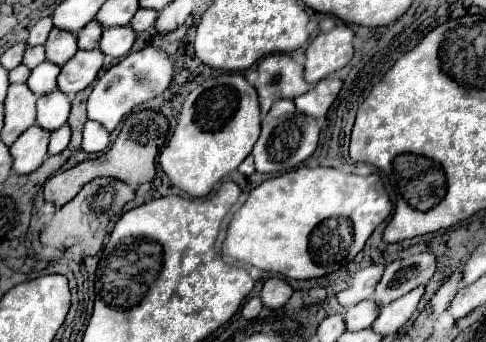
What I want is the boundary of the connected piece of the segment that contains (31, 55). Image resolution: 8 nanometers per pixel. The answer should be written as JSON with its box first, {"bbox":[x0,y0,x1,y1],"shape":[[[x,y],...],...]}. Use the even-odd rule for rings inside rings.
{"bbox":[22,46,46,70],"shape":[[[26,46],[22,62],[24,62],[30,70],[36,68],[38,64],[42,64],[44,60],[46,60],[46,58],[44,58],[44,46]]]}

